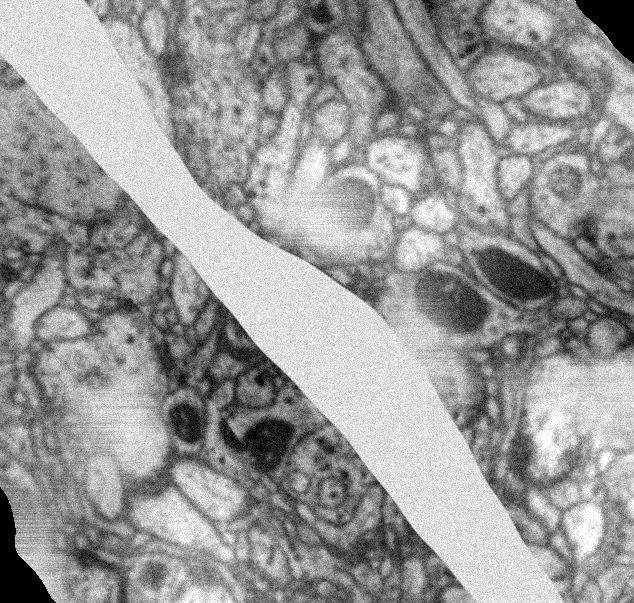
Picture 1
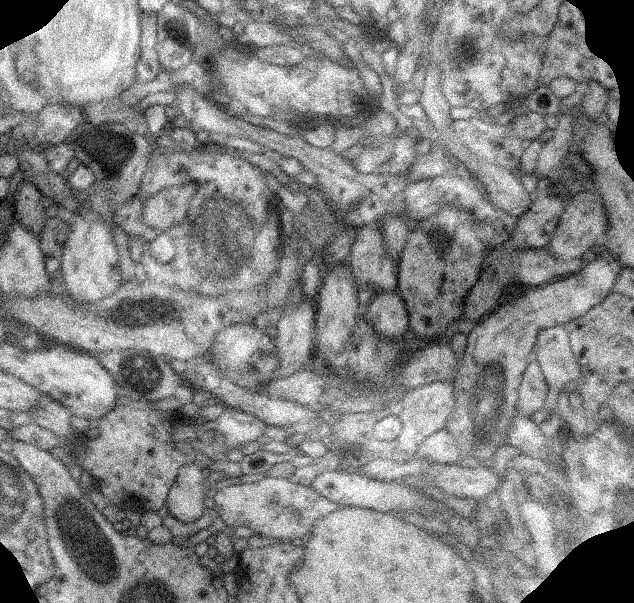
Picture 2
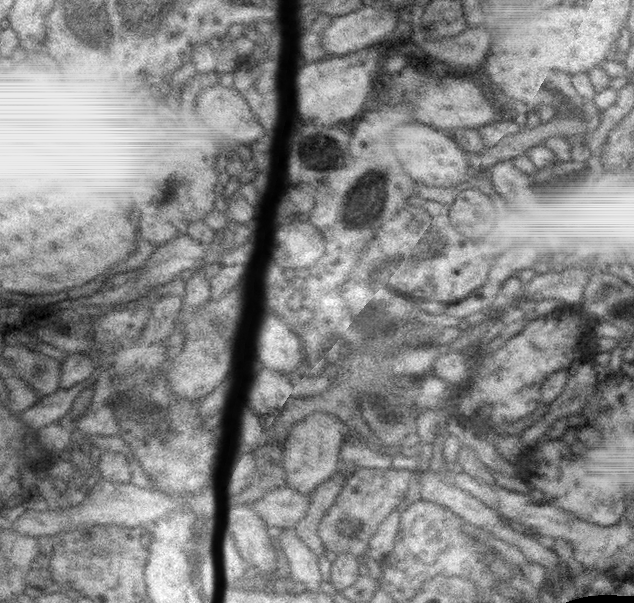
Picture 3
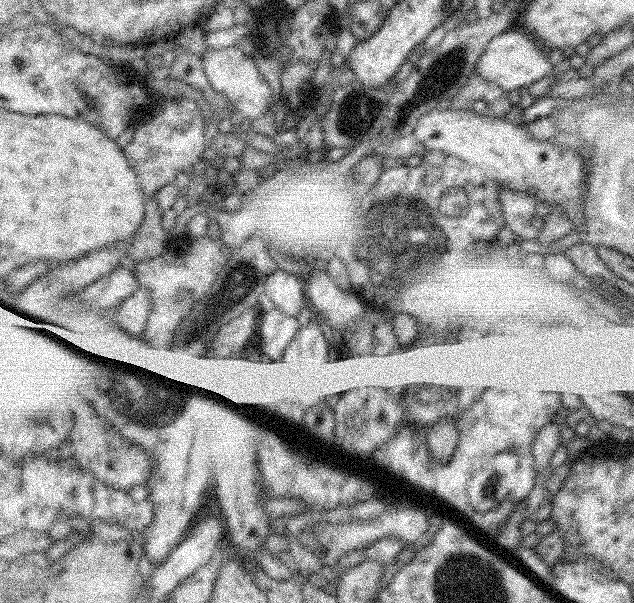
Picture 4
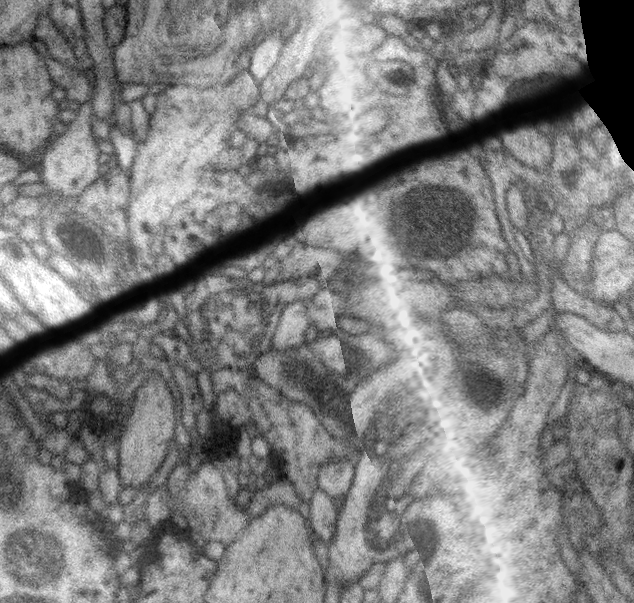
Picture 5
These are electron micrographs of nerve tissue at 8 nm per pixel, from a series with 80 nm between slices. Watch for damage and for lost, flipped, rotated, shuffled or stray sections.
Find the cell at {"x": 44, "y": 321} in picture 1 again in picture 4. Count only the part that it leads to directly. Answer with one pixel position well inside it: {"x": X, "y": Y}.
{"x": 230, "y": 71}

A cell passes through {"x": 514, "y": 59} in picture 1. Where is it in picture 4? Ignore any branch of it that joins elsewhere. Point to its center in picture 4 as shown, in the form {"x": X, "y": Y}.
{"x": 239, "y": 600}

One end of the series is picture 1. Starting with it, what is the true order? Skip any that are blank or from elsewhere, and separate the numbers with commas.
1, 3, 2, 4, 5

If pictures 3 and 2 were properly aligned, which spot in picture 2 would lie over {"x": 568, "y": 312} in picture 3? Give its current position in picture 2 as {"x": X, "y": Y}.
{"x": 208, "y": 78}

